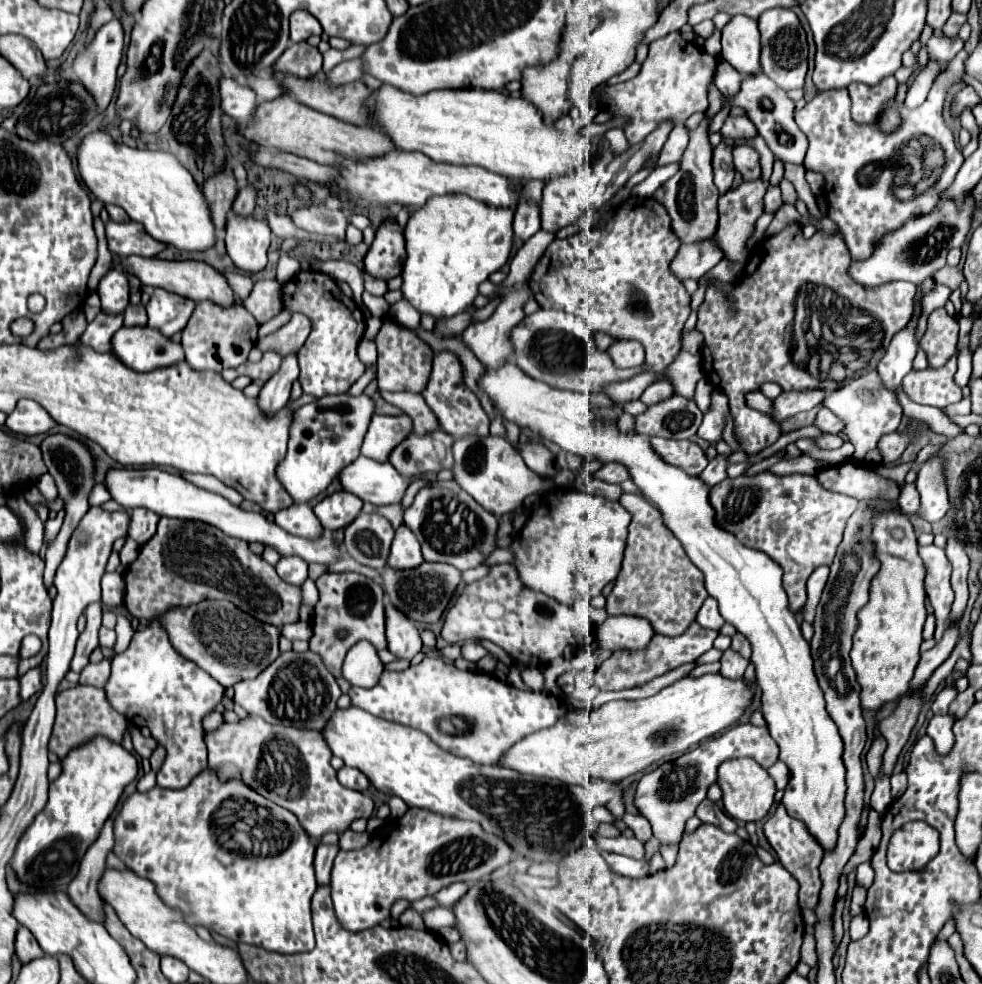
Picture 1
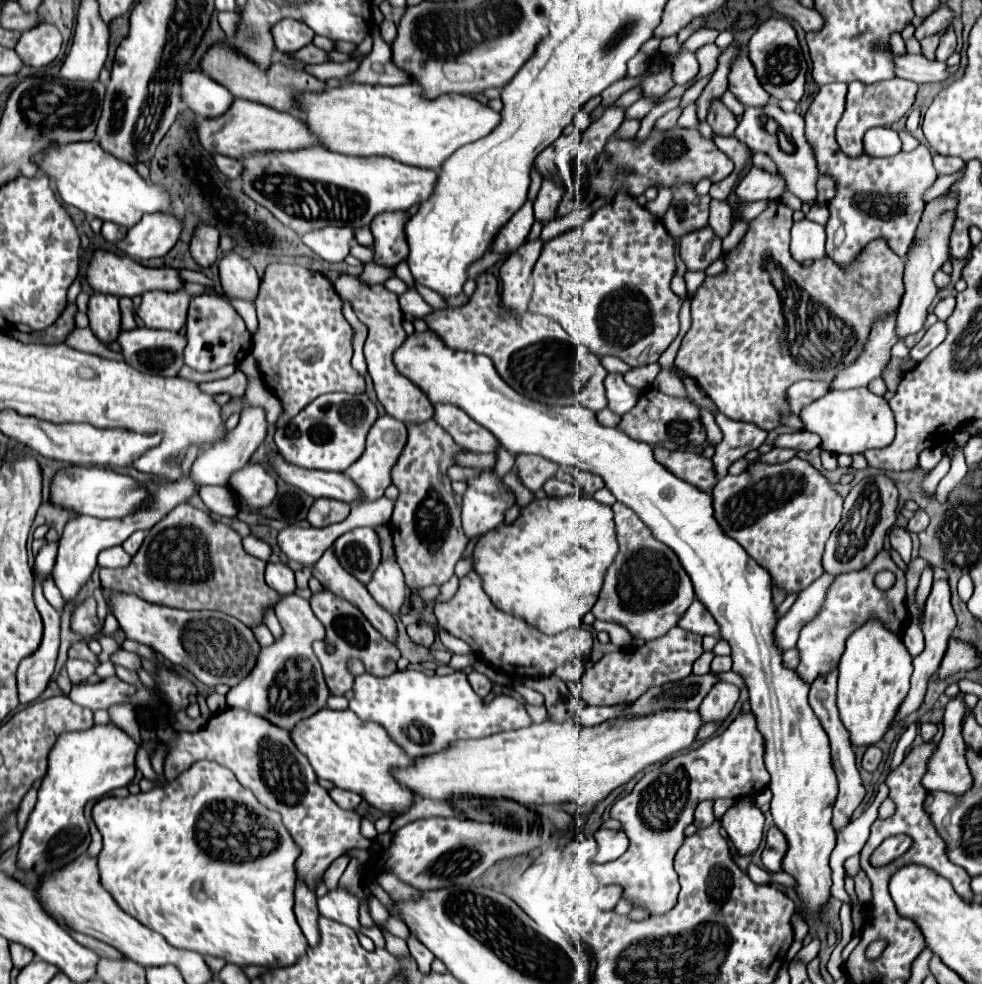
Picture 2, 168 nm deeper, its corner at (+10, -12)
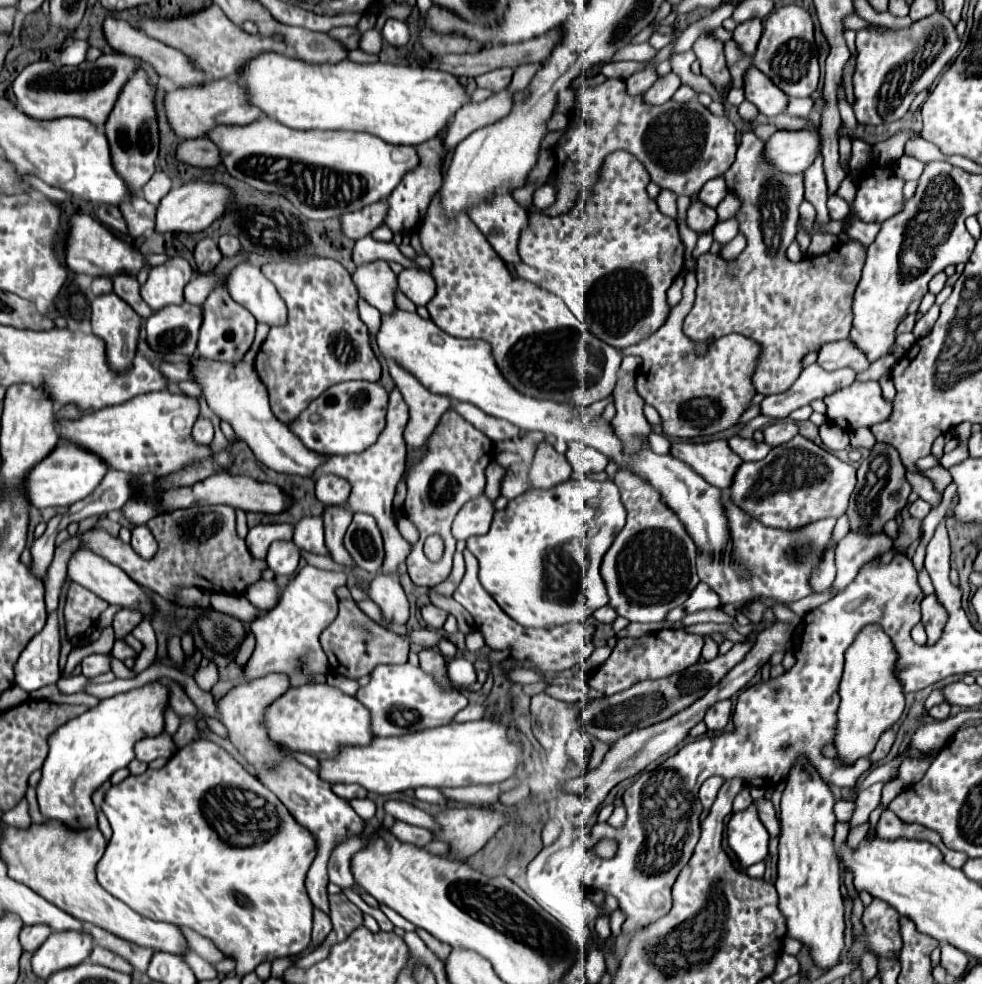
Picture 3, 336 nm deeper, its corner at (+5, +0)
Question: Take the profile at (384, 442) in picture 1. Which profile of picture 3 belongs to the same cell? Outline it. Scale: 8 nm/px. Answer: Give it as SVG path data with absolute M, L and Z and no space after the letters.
M395 388L389 394L389 410L387 410L387 424L383 428L383 432L379 434L379 440L375 442L375 446L367 448L361 454L349 454L349 456L331 456L327 462L327 474L335 474L345 478L351 484L351 498L349 498L349 508L353 512L365 512L371 514L383 534L383 542L385 542L385 564L383 570L385 572L395 572L397 564L405 560L411 544L399 534L391 512L393 512L393 494L395 494L395 486L401 480L403 472L405 472L405 458L407 458L407 448L405 448L405 440L403 440L403 432L407 426L407 404L403 404L403 396L399 394L399 390Z

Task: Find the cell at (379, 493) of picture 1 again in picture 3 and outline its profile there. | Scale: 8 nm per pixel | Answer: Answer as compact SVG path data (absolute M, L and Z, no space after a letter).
M193 362L197 384L203 386L203 396L209 404L209 408L221 418L227 420L235 434L249 444L255 458L263 462L267 468L279 472L279 474L291 474L291 476L303 476L311 478L319 466L323 466L329 456L311 452L297 440L297 436L287 428L287 424L279 422L271 408L269 408L269 396L265 384L259 380L255 366L247 362Z

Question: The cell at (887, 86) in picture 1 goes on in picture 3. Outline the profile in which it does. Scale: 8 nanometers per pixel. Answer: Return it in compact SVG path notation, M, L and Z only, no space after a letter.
M937 10L933 16L929 16L921 22L915 22L907 30L885 28L885 34L877 34L877 30L857 32L857 52L859 52L859 58L873 58L873 60L869 60L869 62L859 60L857 66L855 66L855 74L853 74L853 94L855 94L853 112L855 112L859 124L877 126L877 124L889 124L889 122L901 120L907 114L915 96L921 90L925 90L929 84L933 84L933 80L957 56L959 40L957 40L953 24Z

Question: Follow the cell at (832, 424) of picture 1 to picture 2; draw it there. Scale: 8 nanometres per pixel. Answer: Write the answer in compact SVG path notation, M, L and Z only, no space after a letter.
M784 432L774 440L774 448L794 448L794 450L812 450L818 448L820 440L812 432Z

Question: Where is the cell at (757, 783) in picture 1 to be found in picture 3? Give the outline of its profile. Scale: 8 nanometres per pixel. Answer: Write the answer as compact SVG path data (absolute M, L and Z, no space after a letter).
M751 804L741 812L733 812L727 824L727 842L745 868L767 858L769 834L759 820L757 804Z

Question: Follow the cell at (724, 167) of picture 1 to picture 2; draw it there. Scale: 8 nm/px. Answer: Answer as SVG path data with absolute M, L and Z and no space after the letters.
M712 200L710 204L710 228L716 232L716 236L720 238L726 238L732 230L732 220L730 220L732 212L730 212L730 206L728 202L718 202L718 200Z

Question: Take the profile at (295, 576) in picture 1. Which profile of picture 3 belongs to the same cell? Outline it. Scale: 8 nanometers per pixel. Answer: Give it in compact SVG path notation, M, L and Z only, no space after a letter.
M273 542L265 560L275 576L291 576L299 564L299 548L293 542Z

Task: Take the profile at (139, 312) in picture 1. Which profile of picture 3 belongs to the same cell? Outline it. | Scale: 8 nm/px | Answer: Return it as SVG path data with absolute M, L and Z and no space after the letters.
M113 276L113 290L123 298L141 318L147 318L153 310L139 296L139 282L135 276Z

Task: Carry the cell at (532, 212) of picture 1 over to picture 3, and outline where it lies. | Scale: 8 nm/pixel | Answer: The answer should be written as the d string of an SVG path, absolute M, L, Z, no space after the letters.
M503 196L503 200L495 200L491 208L479 208L471 220L505 262L519 262L517 244L521 232L529 224L529 214L523 206L519 206L511 196Z

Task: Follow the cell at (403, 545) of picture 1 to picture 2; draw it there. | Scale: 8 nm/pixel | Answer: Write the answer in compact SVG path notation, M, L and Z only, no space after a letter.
M396 560L382 562L374 572L372 580L366 584L366 588L374 596L374 600L392 616L402 610L408 588L404 584L404 574L398 568Z

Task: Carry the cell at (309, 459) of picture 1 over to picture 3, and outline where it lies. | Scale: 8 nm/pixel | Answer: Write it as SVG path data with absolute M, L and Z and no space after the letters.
M341 382L315 398L291 424L289 430L313 452L327 456L359 454L377 442L385 424L389 394L379 382Z

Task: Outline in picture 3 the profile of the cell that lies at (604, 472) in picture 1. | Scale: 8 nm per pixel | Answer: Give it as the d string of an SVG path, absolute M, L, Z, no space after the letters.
M569 444L569 450L565 456L571 462L573 470L581 474L603 472L609 462L601 452L597 452L595 448L587 448L585 444Z

